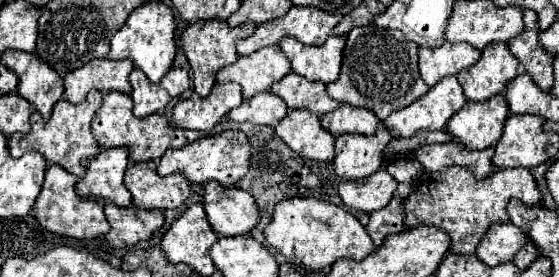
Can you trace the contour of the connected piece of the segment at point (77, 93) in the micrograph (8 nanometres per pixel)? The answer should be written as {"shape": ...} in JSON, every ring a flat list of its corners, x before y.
{"shape":[[97,58,89,64,69,72,65,76,65,98,73,104,79,104,85,100,89,90,99,90,101,94,107,94,111,90,129,94,129,74,133,70,131,60,107,60]]}

